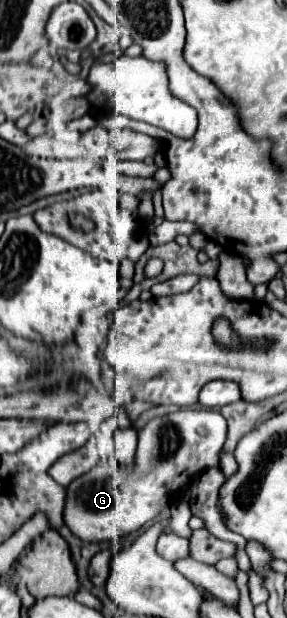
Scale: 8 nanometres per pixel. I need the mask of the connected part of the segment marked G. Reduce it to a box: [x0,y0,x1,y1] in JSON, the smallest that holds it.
[64,410,251,572]

